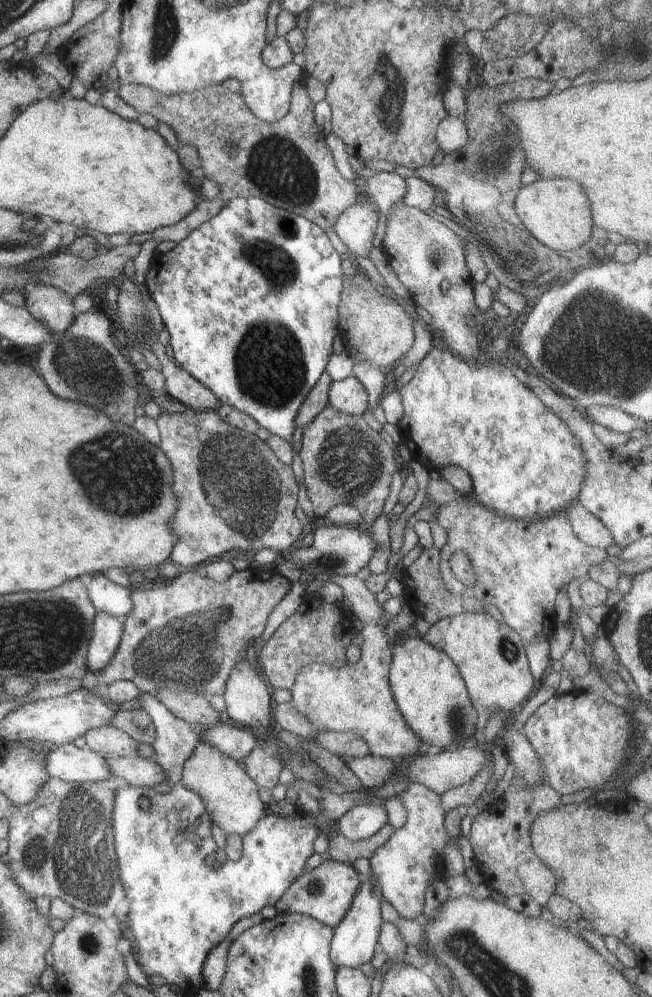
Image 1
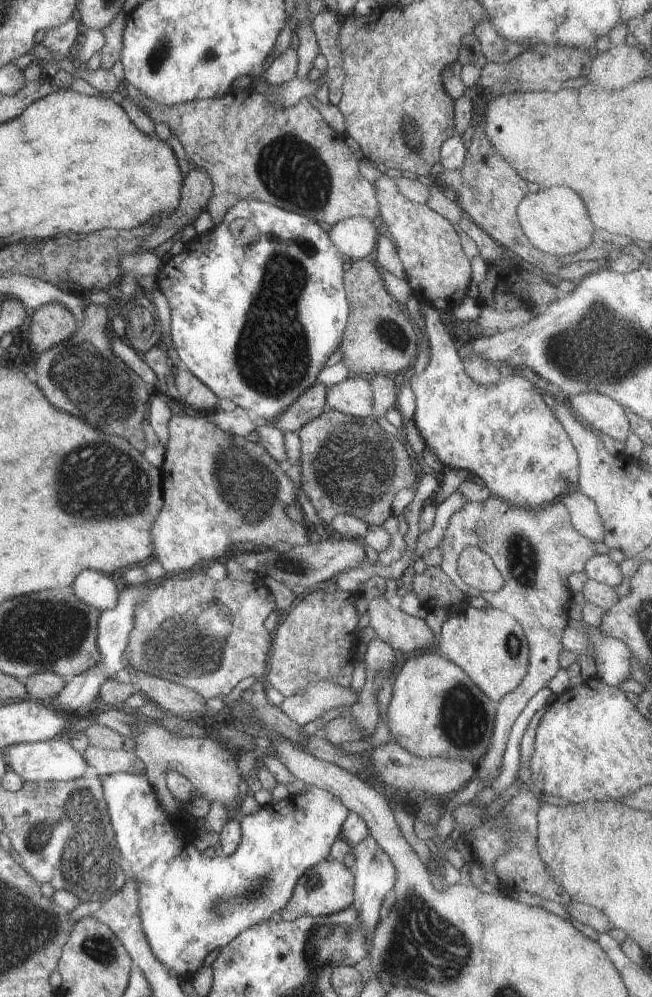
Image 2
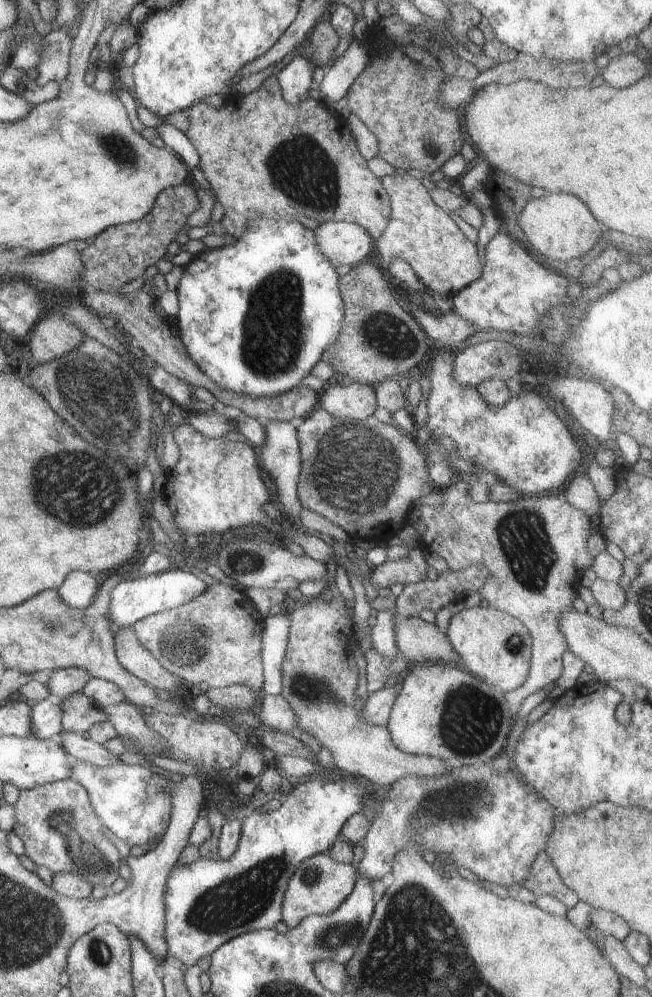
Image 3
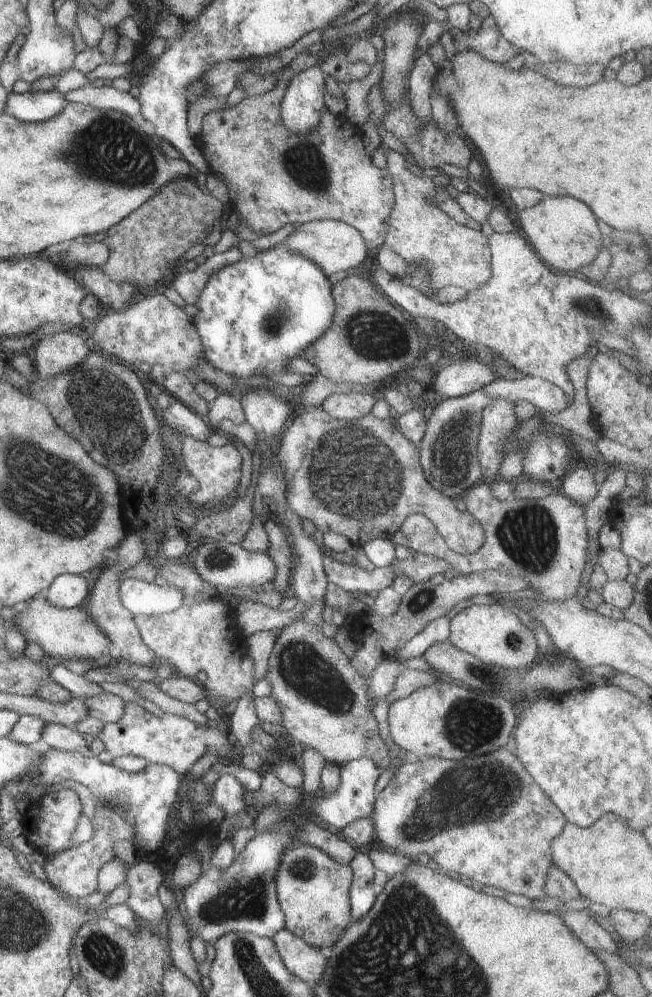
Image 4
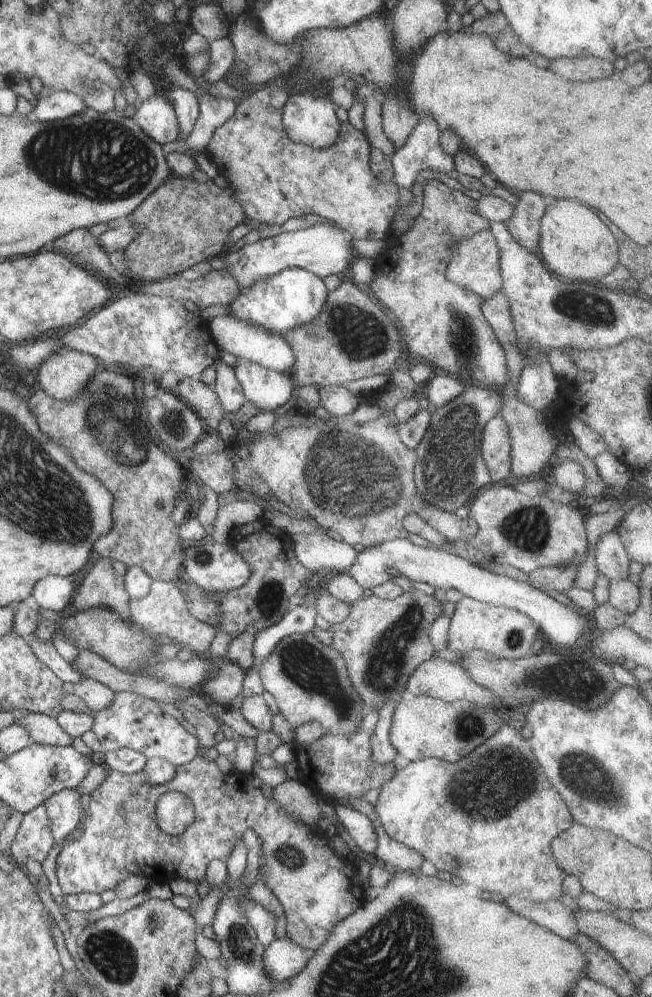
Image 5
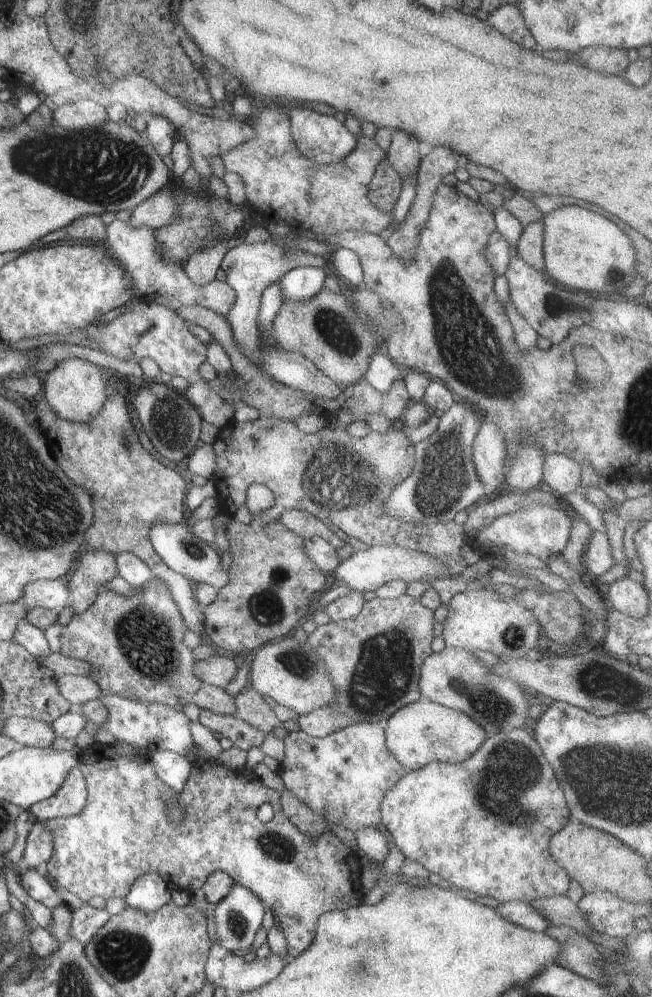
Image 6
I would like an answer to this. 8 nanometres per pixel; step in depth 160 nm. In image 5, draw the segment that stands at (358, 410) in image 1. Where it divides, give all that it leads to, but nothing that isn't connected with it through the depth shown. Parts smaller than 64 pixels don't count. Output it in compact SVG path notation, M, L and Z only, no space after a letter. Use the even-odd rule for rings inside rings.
M324 385L320 388L321 405L334 417L350 416L361 404L360 397L352 394L348 386Z

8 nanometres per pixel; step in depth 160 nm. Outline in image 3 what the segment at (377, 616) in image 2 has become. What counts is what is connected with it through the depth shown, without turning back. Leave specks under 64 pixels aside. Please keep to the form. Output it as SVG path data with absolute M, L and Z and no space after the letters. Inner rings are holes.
M395 610L395 631L399 654L408 658L410 662L444 662L460 666L461 656L454 650L446 634L440 632L435 624L424 622L419 617L401 617Z

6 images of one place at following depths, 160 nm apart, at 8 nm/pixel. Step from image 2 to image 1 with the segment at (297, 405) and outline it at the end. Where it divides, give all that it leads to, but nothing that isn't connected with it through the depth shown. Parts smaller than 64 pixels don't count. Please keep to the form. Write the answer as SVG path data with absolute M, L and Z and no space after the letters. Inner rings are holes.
M324 371L320 380L312 387L306 400L300 405L295 418L295 428L304 429L327 407L329 404L329 388L332 377Z

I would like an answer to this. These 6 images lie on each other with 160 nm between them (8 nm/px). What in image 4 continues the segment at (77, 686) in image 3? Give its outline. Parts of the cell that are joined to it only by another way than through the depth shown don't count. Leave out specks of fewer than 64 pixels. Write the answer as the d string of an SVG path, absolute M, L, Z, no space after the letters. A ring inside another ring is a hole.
M121 661L113 665L98 666L90 669L85 678L91 683L144 681L152 683L156 678L158 664L137 665Z

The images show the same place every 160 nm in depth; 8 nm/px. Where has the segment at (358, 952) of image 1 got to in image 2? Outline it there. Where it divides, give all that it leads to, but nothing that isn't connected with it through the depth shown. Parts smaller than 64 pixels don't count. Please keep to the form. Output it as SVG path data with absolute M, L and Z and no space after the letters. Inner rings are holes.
M368 835L353 847L354 865L350 867L354 875L354 900L353 904L359 912L361 921L365 924L365 931L369 934L369 946L373 937L373 928L381 921L383 917L383 901L386 894L394 888L396 873L392 861L384 852L383 848L374 840L372 835Z

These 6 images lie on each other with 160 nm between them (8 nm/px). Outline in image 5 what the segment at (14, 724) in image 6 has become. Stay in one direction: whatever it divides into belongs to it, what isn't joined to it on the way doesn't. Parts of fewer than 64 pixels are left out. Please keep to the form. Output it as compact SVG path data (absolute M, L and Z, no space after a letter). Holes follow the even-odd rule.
M26 713L16 722L27 729L34 743L61 747L72 745L72 737L66 734L58 721L51 716L40 713Z

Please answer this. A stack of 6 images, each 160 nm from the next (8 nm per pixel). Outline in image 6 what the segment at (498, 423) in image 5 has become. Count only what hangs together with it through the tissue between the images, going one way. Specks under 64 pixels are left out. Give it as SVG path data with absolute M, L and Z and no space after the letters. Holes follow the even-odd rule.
M483 421L472 443L471 462L479 482L488 490L505 482L506 445L504 435L495 424Z

